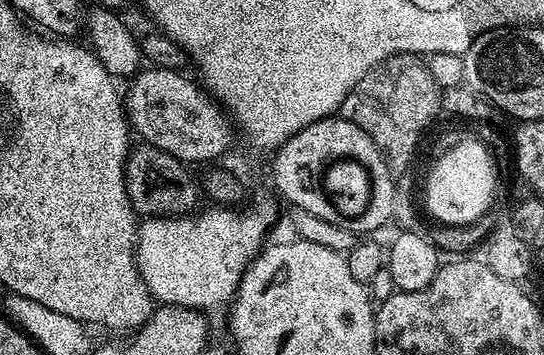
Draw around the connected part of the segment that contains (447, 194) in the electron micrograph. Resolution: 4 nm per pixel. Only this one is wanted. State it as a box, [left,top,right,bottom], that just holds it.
[428,140,496,223]

